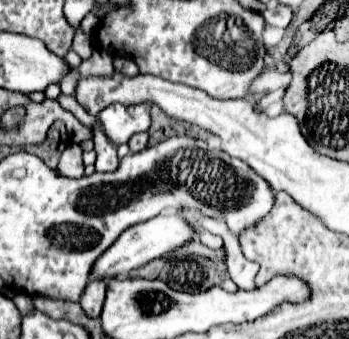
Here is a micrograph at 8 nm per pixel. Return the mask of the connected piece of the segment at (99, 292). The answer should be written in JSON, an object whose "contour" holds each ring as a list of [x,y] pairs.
{"contour":[[[93,278],[93,280],[89,282],[89,286],[85,288],[79,304],[81,304],[81,308],[85,310],[87,316],[91,316],[91,318],[93,318],[93,316],[95,316],[95,318],[99,316],[101,306],[103,306],[103,300],[105,300],[105,286],[107,286],[105,280]]]}

